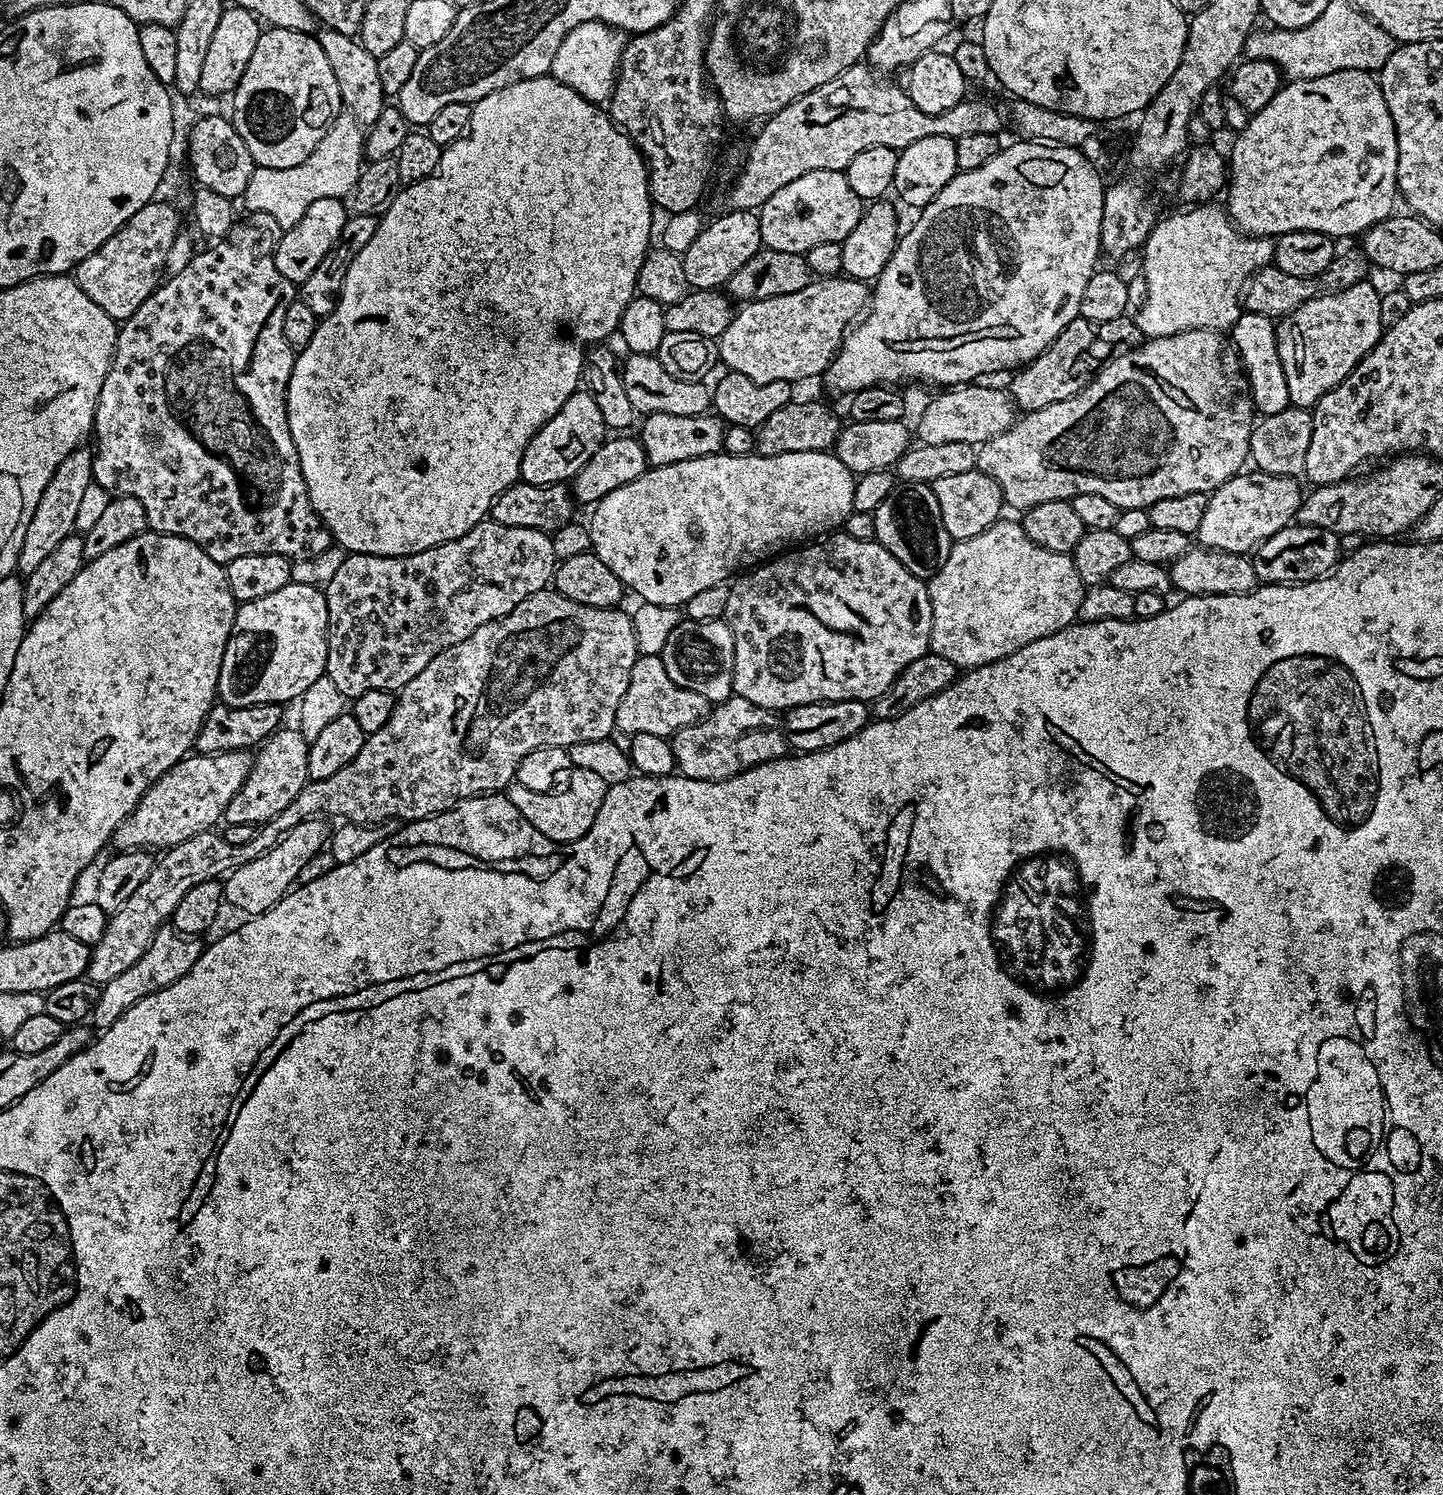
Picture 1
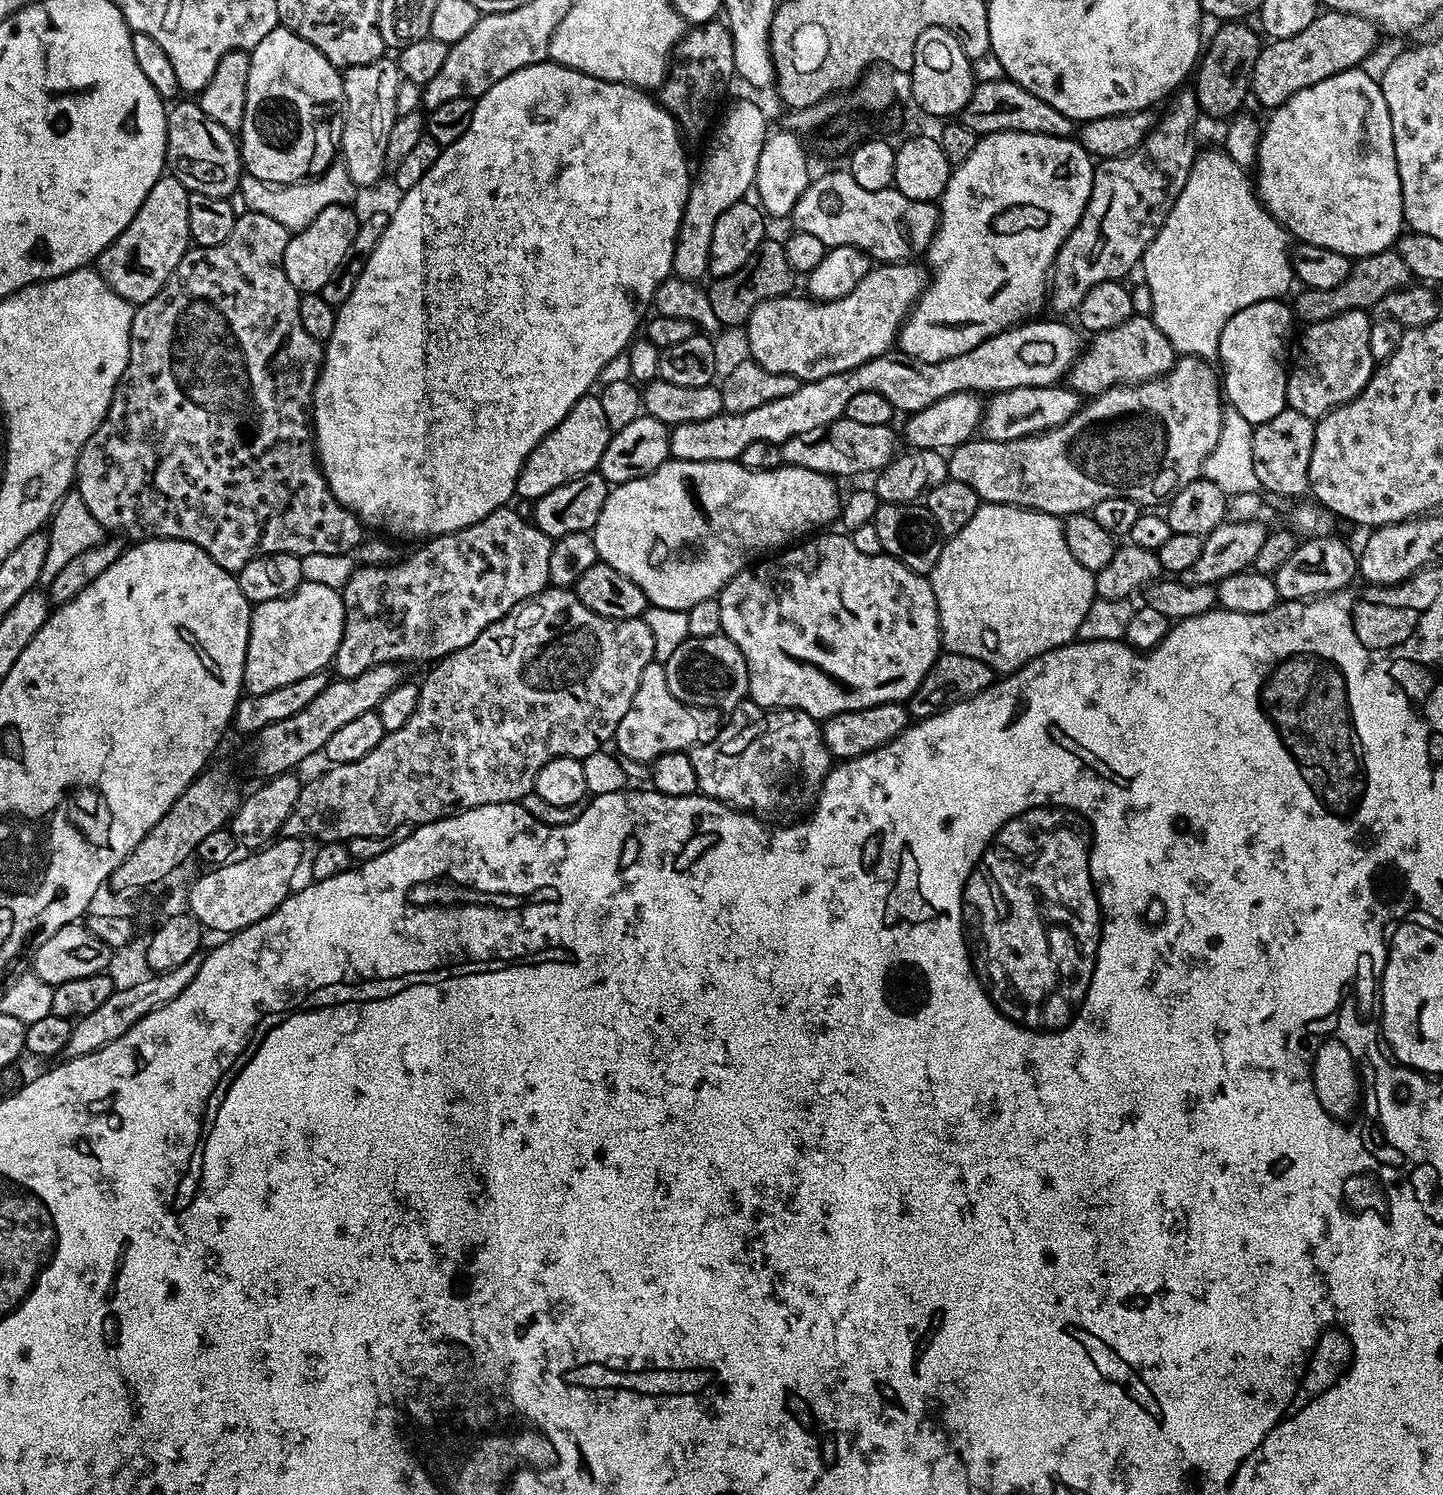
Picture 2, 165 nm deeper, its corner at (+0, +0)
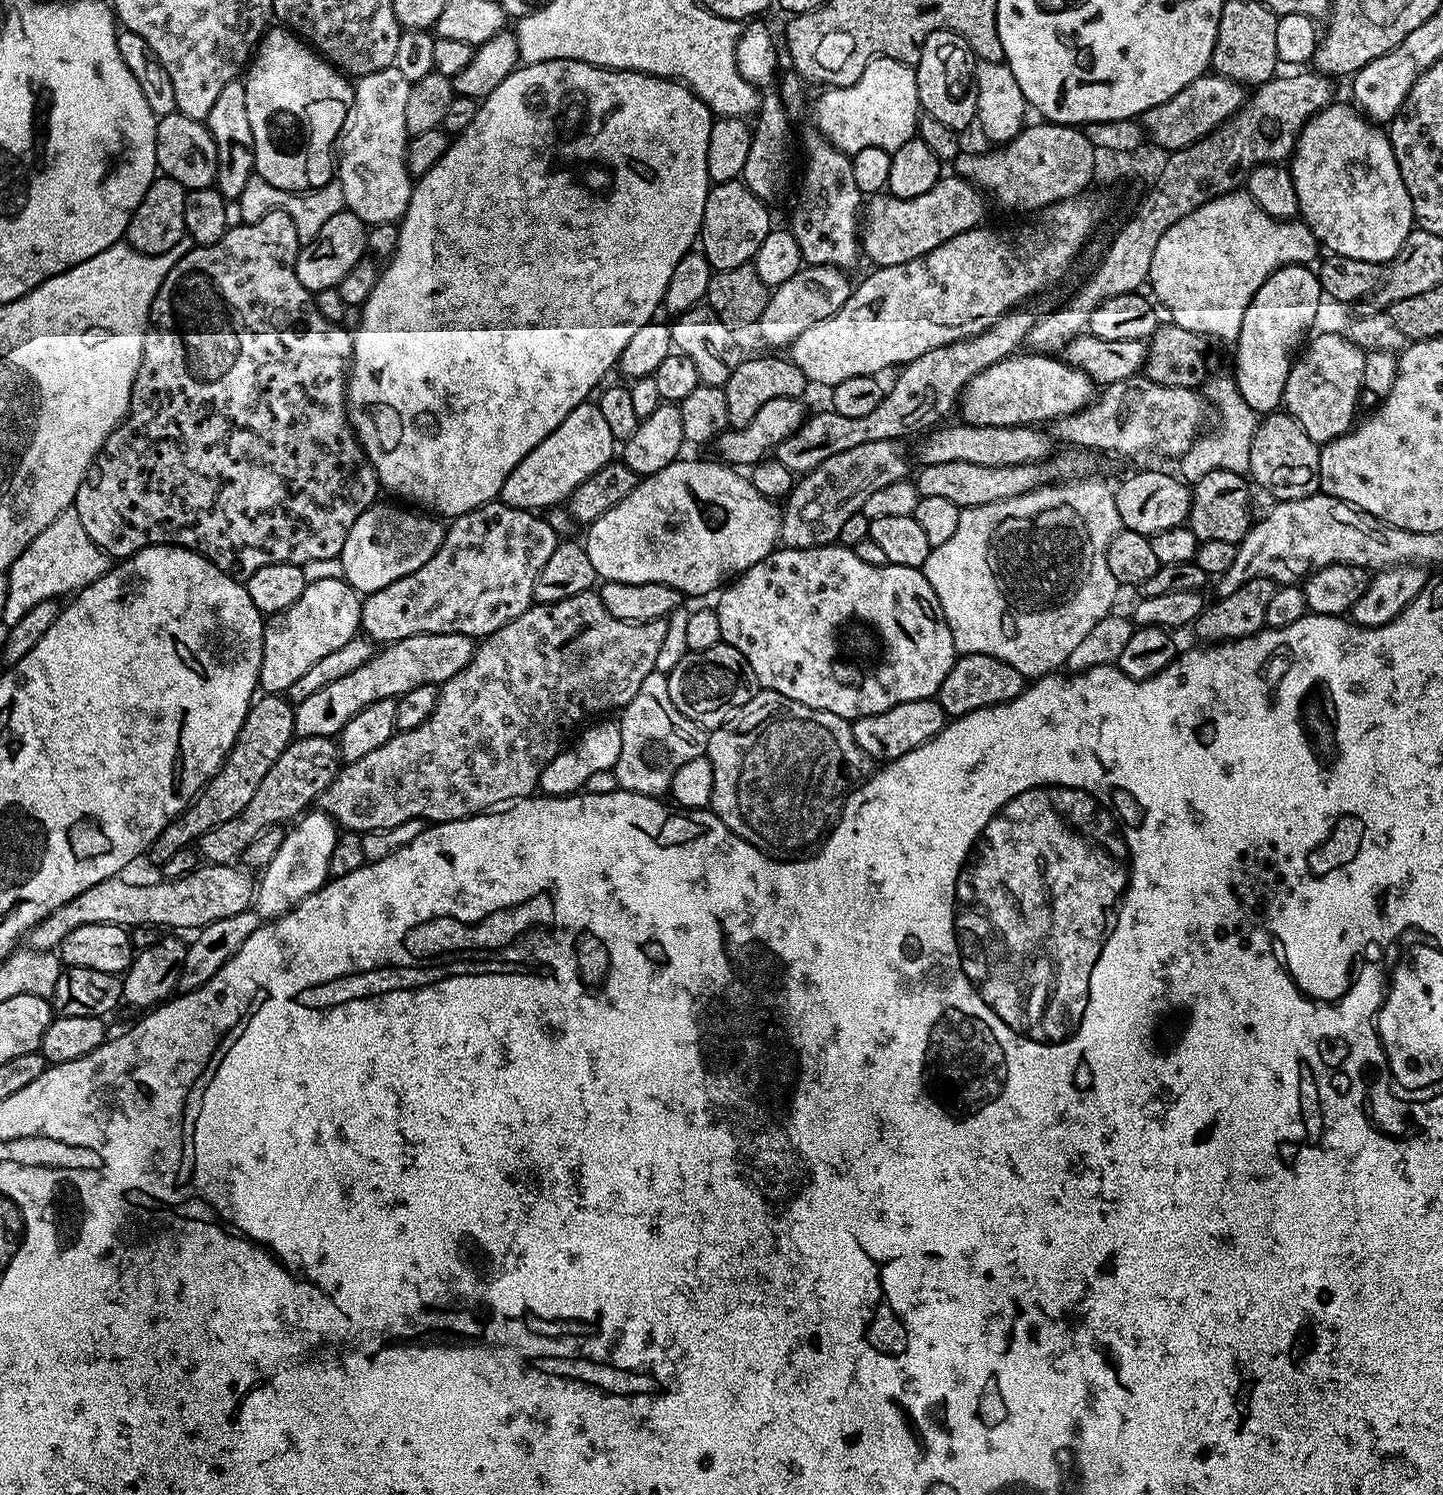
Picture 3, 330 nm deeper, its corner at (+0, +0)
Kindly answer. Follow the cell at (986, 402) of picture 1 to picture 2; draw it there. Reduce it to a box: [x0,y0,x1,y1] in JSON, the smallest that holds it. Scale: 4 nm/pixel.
[979,386,1082,440]

